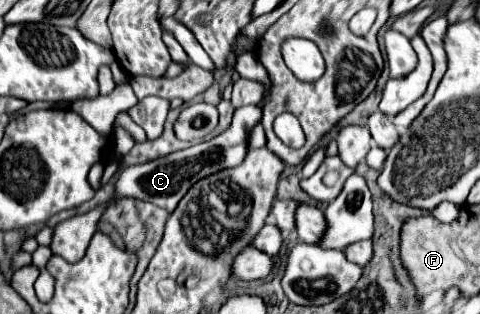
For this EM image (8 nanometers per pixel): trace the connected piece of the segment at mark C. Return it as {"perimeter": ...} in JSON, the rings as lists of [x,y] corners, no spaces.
{"perimeter":[[[241,106],[233,112],[233,122],[231,126],[221,132],[219,136],[215,136],[209,142],[201,142],[197,146],[179,150],[179,152],[171,152],[167,156],[143,162],[143,164],[131,164],[125,166],[117,180],[115,180],[115,196],[113,200],[119,198],[137,198],[137,200],[145,200],[145,202],[153,202],[161,208],[165,208],[167,212],[175,210],[175,206],[179,204],[179,200],[183,198],[183,194],[199,180],[205,178],[209,174],[215,174],[223,168],[231,168],[237,166],[243,158],[245,158],[245,138],[247,138],[247,126],[253,126],[255,122],[261,120],[261,108],[259,106]]]}

